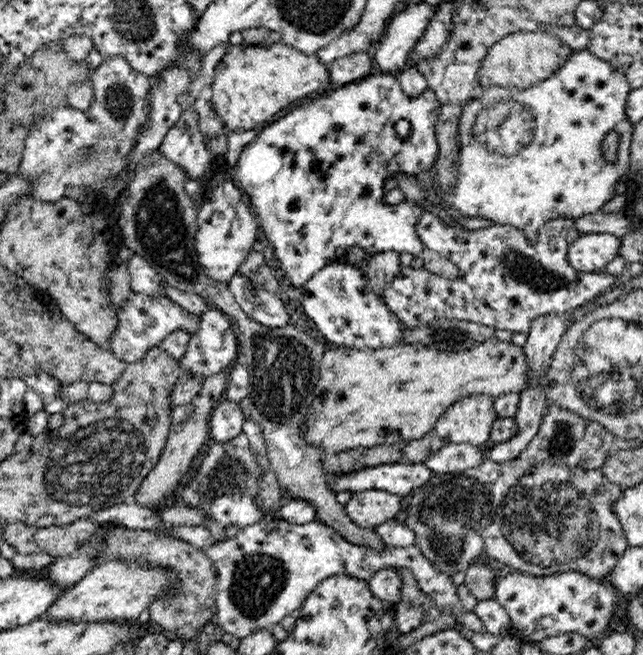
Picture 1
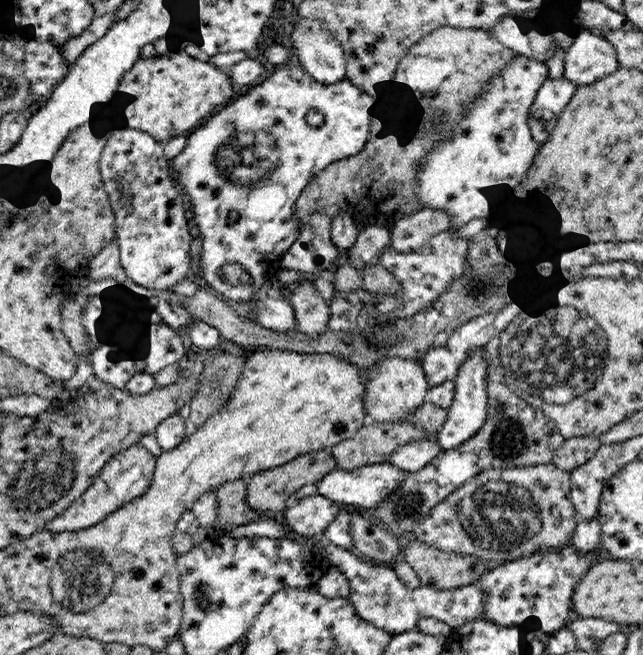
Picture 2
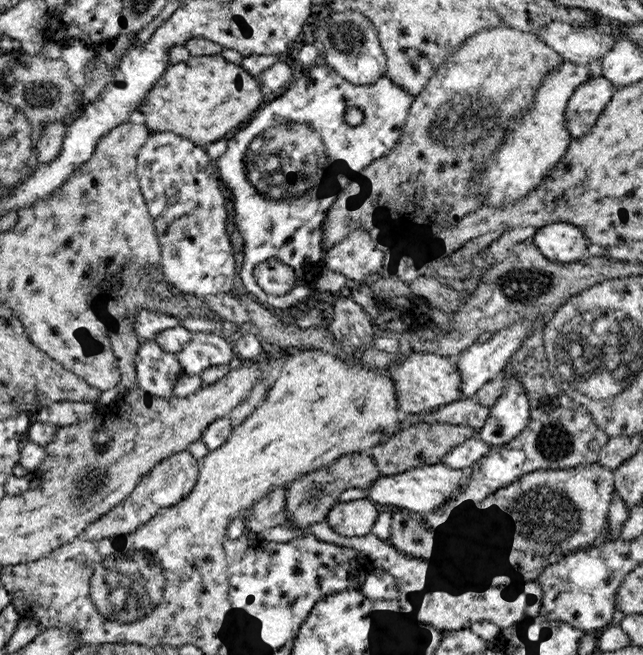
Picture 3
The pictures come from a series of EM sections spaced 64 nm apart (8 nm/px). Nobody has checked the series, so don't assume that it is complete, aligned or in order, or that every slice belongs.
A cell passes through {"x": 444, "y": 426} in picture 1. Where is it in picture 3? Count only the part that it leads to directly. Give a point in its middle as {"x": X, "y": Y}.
{"x": 423, "y": 383}

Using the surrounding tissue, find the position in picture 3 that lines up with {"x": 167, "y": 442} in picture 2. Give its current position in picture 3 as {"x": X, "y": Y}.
{"x": 211, "y": 446}

